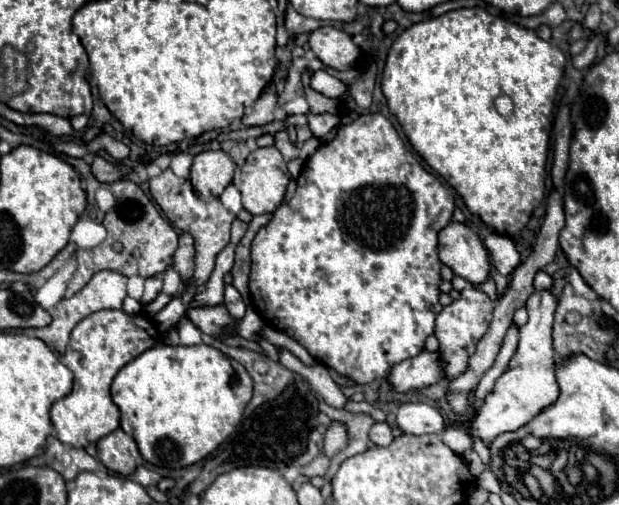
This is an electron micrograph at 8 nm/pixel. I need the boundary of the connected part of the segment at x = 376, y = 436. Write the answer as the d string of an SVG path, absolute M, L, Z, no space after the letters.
M373 423L371 431L369 431L369 437L379 447L387 447L393 441L393 433L391 433L391 427L387 423Z

